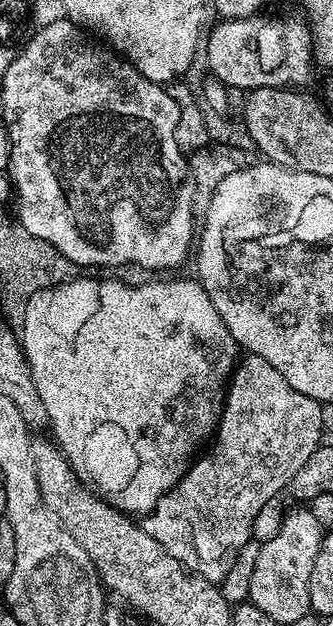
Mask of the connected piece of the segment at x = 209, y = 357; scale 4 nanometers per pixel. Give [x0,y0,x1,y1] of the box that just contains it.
[21,276,237,516]

